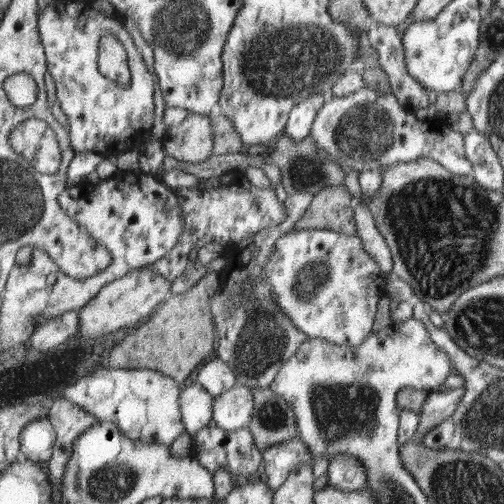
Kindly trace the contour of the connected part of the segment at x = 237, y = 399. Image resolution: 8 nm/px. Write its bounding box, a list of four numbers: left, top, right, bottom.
[212,385,254,431]

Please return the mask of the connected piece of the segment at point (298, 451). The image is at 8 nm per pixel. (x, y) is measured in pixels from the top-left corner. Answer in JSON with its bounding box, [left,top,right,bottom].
[261,436,313,490]

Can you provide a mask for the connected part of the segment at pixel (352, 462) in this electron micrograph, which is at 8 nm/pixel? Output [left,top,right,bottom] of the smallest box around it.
[326,453,366,491]

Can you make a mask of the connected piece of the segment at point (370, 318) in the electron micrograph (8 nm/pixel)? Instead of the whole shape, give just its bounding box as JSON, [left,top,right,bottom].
[263,229,386,347]

